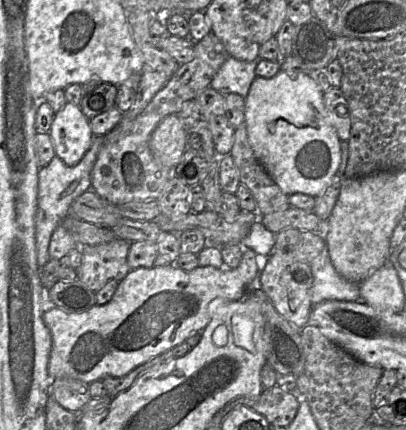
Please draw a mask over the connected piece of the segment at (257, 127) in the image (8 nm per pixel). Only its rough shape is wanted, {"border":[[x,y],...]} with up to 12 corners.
{"border":[[306,73],[255,77],[254,155],[287,195],[317,197],[341,161]]}

